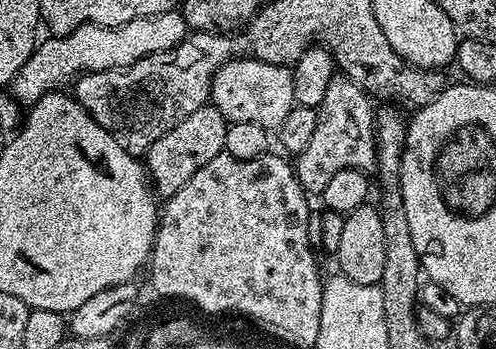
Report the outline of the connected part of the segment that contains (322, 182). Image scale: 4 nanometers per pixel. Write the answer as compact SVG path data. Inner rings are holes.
M344 76L334 77L333 82L327 88L327 96L323 96L321 105L316 107L317 123L315 133L312 134L307 148L303 148L301 154L296 155L295 169L299 184L305 190L306 195L319 196L327 188L327 183L335 172L344 170L372 171L377 164L377 128L375 125L375 106L370 95L366 94L360 86L356 86L350 78Z

